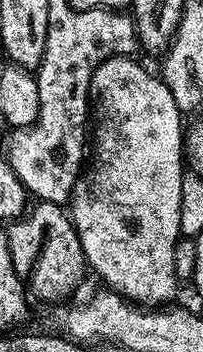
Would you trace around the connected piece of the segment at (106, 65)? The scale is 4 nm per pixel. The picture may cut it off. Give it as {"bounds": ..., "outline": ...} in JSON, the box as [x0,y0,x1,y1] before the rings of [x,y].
{"bounds":[68,56,184,307],"outline":[[[133,56],[110,57],[92,75],[90,84],[90,95],[92,98],[92,156],[85,166],[84,175],[79,177],[74,185],[74,191],[70,194],[68,212],[71,221],[74,222],[78,238],[82,244],[82,250],[86,256],[86,264],[91,270],[98,272],[101,284],[107,289],[125,297],[126,300],[134,302],[143,307],[166,307],[178,293],[180,282],[176,275],[176,247],[180,240],[182,228],[180,227],[180,195],[182,194],[182,179],[184,176],[184,114],[182,109],[172,99],[172,91],[168,91],[166,82],[162,80],[157,72],[149,73],[140,62],[134,61]]]}

